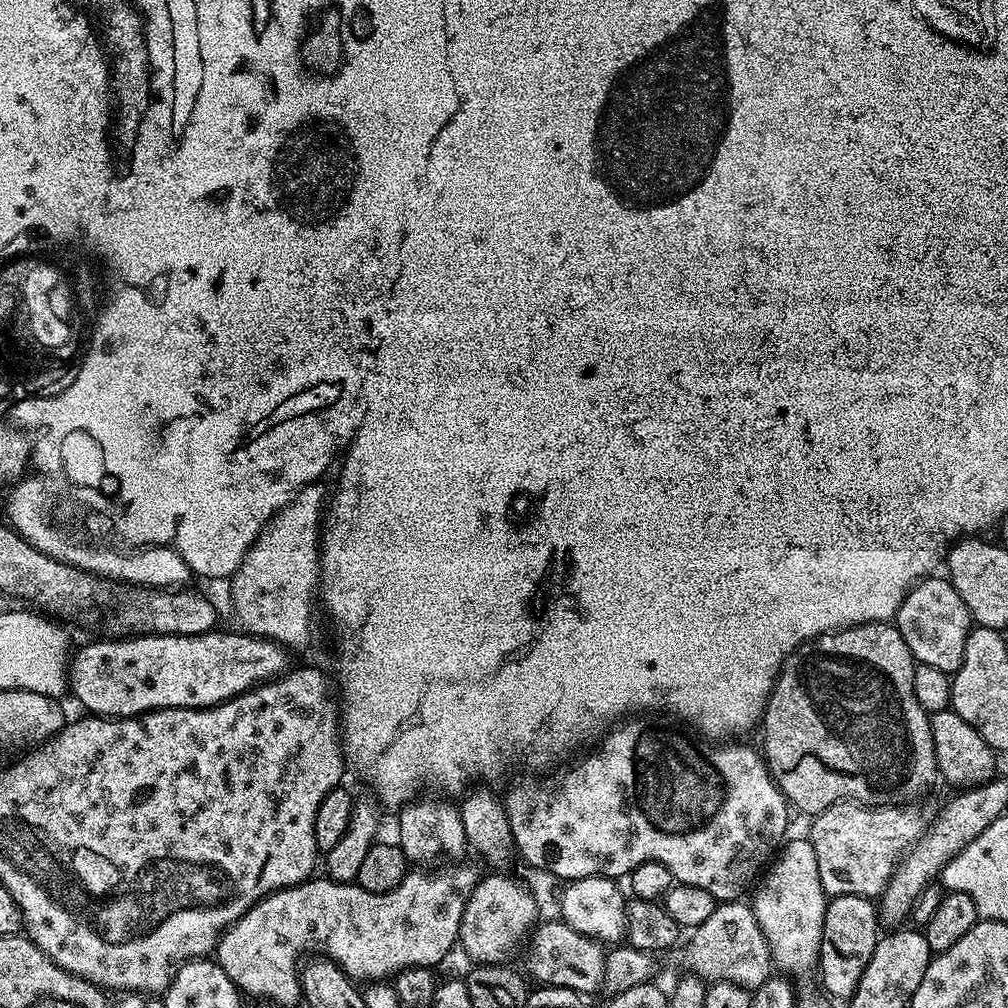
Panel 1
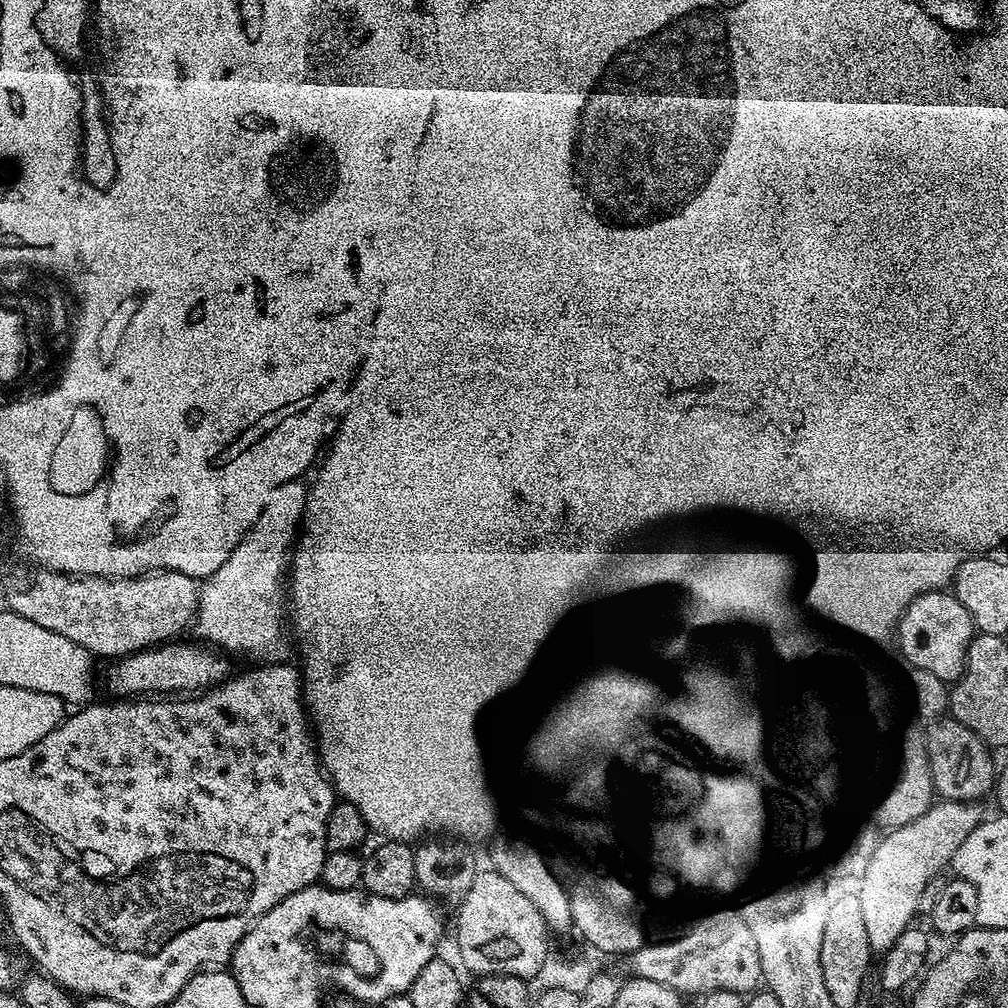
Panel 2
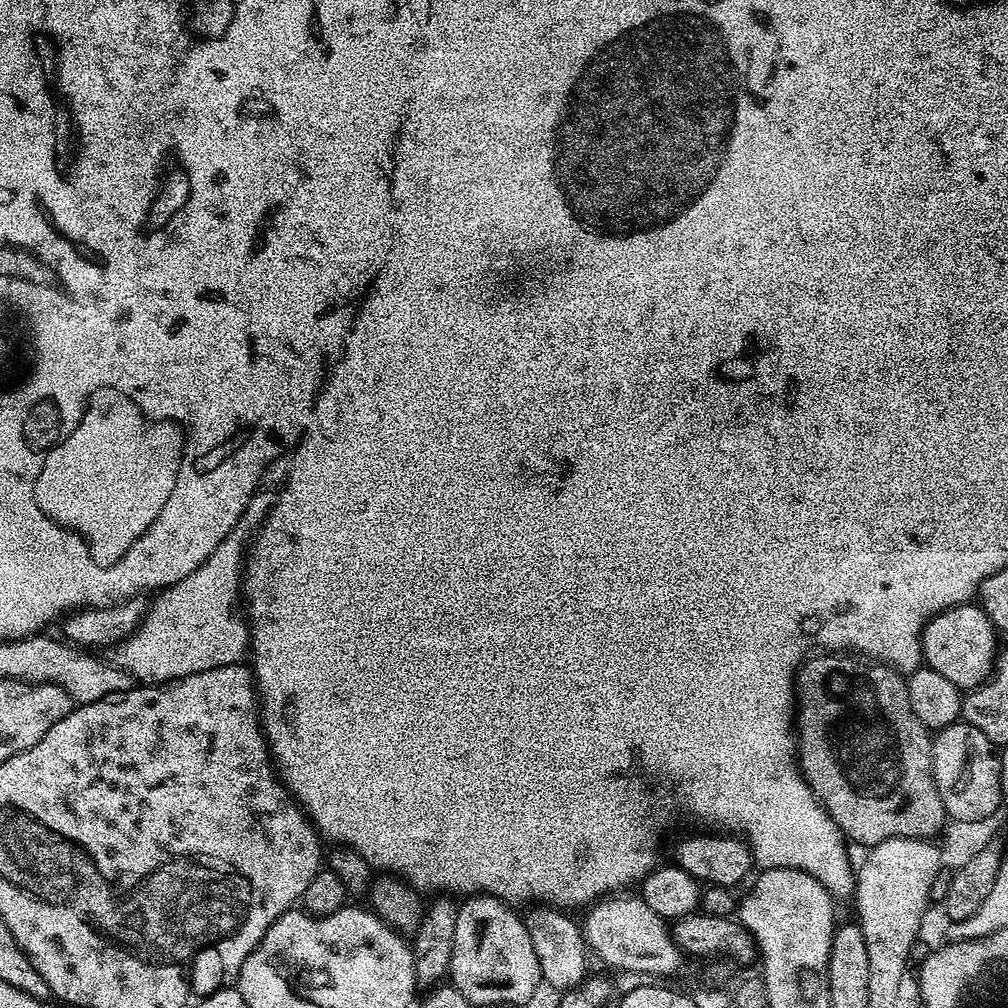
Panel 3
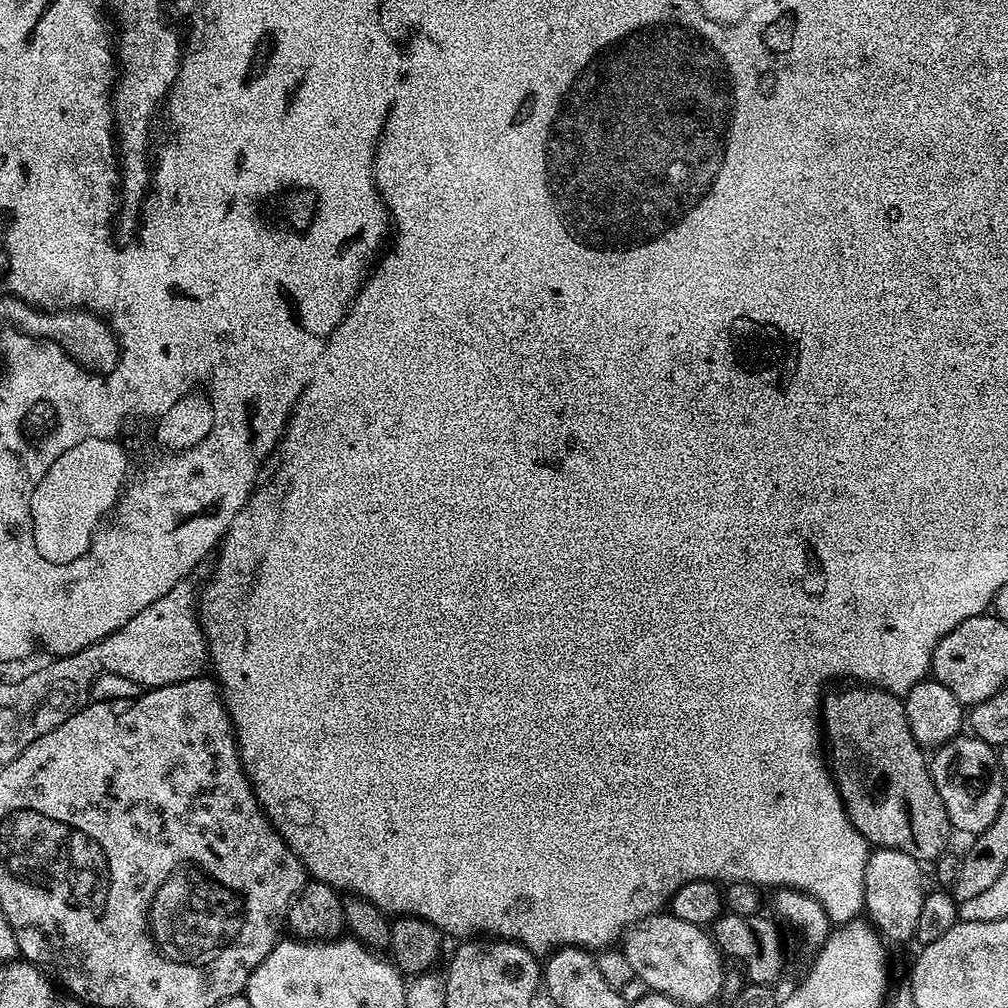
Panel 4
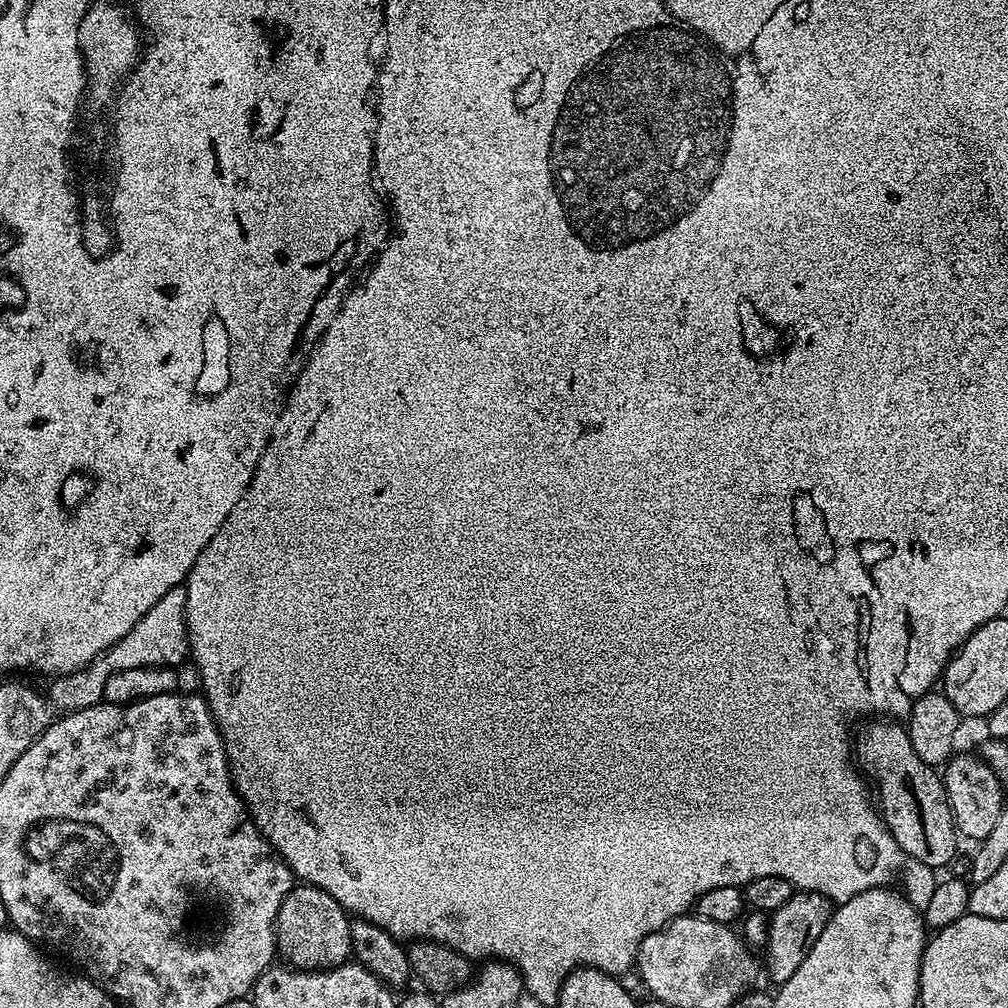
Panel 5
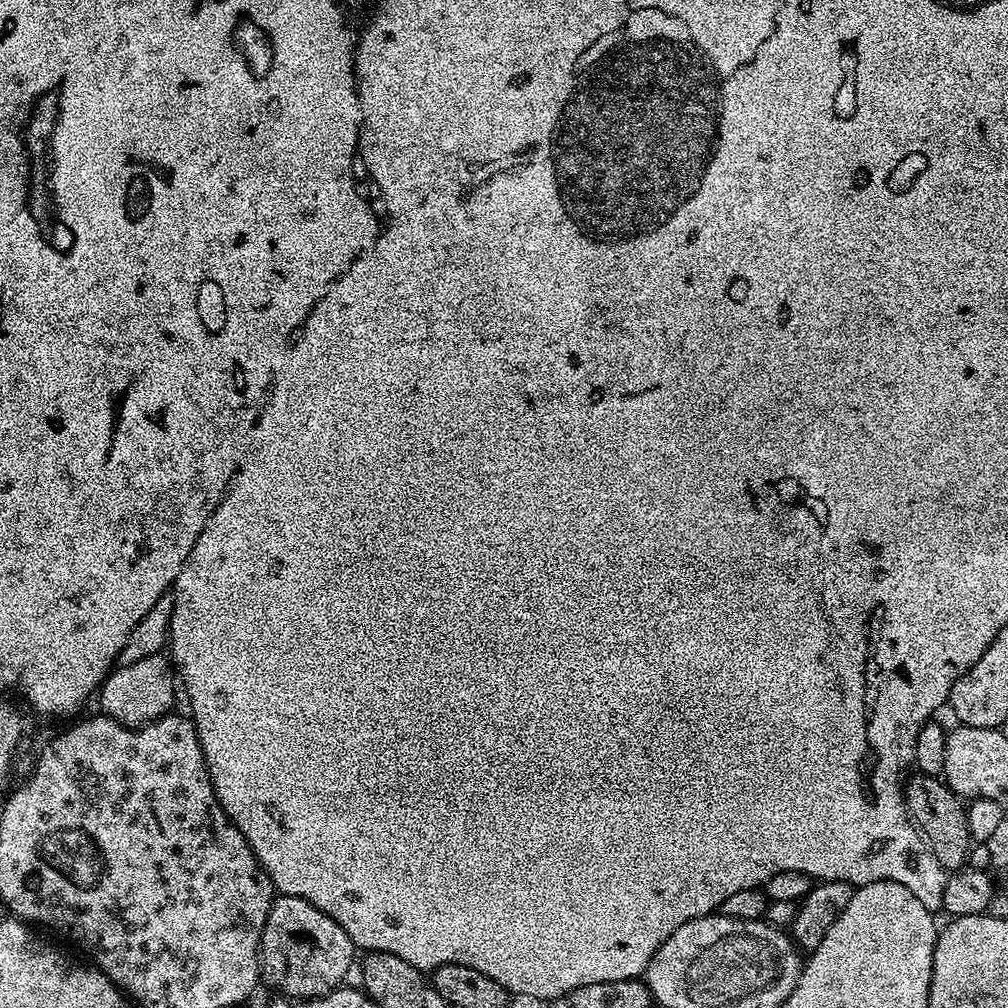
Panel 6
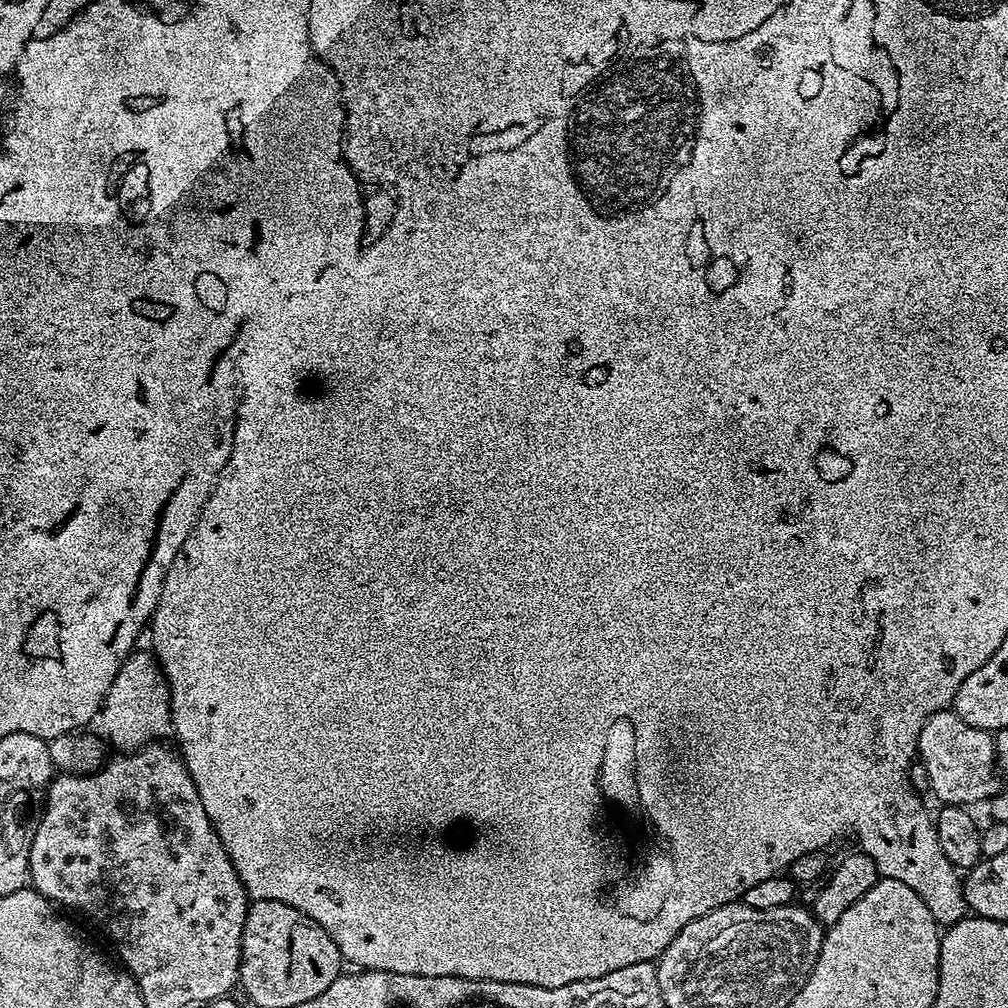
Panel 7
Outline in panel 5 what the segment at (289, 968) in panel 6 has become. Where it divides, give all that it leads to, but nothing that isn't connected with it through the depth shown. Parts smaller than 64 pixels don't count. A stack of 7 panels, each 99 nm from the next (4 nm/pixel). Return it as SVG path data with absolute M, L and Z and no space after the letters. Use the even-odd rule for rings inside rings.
M297 883L286 894L276 919L276 951L285 965L305 972L336 968L352 956L350 916L326 890Z

